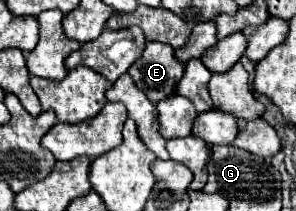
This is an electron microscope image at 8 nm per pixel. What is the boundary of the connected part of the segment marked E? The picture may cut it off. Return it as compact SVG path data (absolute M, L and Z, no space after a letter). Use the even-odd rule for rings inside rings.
M148 43L128 75L152 103L158 103L176 91L176 85L184 75L184 65L174 57L170 45Z

